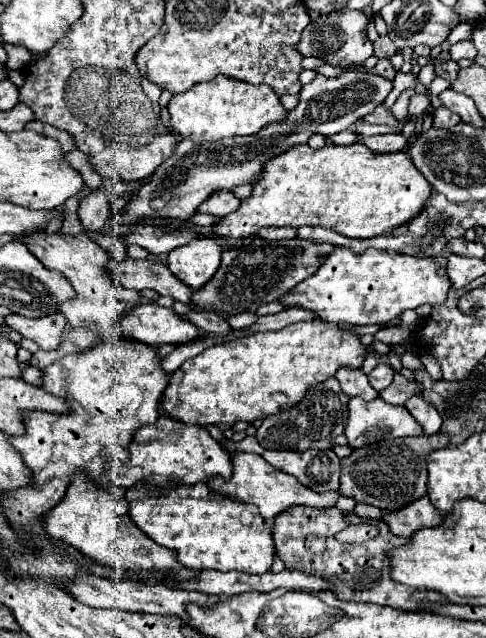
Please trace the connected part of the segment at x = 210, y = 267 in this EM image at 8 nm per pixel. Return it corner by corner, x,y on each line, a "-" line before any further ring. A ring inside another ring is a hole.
213,238
193,240
167,256
169,270
191,288
203,288
221,266
221,246

